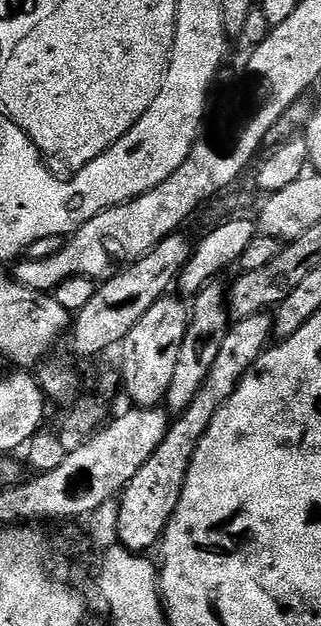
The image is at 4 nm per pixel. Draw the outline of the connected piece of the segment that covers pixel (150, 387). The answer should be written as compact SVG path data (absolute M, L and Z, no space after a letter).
M180 298L160 299L135 324L135 329L119 344L121 351L121 371L119 379L123 384L123 395L130 399L134 408L161 407L165 401L167 389L171 389L171 377L175 373L175 364L179 362L179 349L183 337L189 328L190 308L180 303Z

